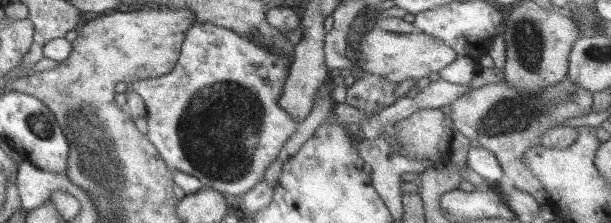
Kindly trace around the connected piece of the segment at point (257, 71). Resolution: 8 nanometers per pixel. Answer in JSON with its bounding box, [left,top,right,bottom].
[128,22,300,200]

